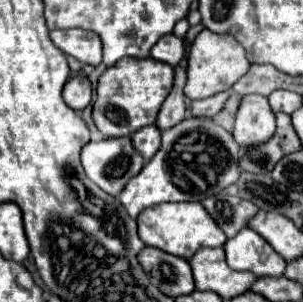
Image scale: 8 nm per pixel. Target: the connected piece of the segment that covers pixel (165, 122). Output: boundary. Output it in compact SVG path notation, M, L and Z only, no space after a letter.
M176 67L176 79L174 79L174 87L170 91L170 95L166 97L158 119L156 119L156 127L160 131L172 129L174 125L178 125L178 121L186 119L186 103L184 103L184 83L186 83L186 69Z

